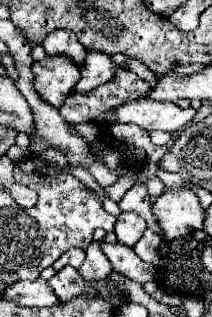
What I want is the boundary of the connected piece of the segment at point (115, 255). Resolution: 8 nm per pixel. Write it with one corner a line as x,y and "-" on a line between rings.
102,242
102,252
108,256
114,272
118,272
130,280
136,280
140,284
156,280
156,267
152,264
146,264
132,248
122,246
122,244

